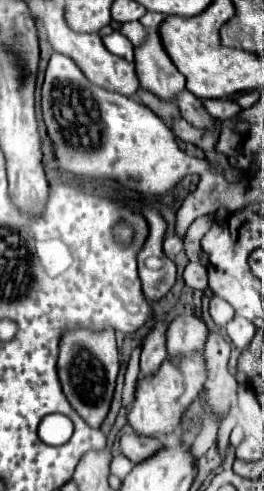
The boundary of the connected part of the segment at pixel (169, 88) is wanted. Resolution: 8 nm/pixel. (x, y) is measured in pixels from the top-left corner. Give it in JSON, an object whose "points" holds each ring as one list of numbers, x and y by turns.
{"points":[[156,30,148,34,148,40,140,48,136,48,136,74,144,90,168,102,174,102,186,86,186,78,164,52]]}

